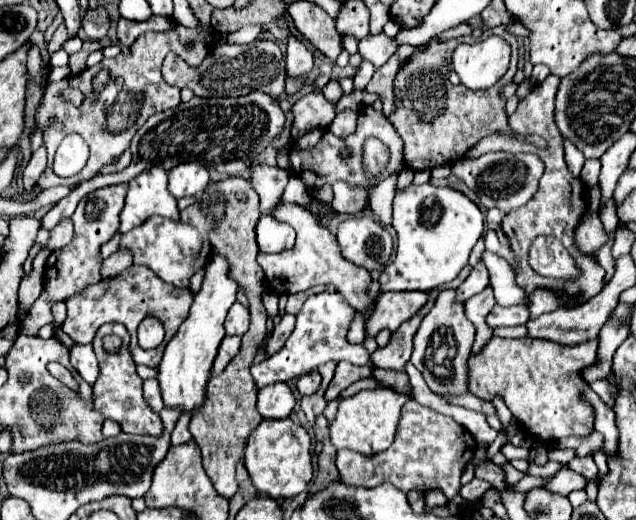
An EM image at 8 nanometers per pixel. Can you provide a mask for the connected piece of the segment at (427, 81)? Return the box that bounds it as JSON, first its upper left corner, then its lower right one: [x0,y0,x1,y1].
[388,26,518,170]

